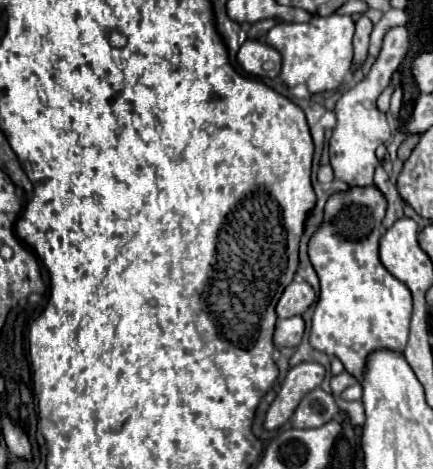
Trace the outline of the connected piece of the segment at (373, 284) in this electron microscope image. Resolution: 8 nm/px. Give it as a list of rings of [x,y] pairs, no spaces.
[[[350,188],[348,192],[338,192],[330,196],[324,208],[324,224],[310,240],[310,262],[320,278],[320,296],[312,314],[312,330],[310,344],[312,348],[326,352],[328,356],[340,358],[344,370],[356,380],[364,378],[368,356],[376,350],[394,350],[402,352],[408,342],[408,324],[412,312],[412,296],[410,290],[396,280],[378,258],[378,240],[384,234],[382,228],[384,218],[384,196],[376,192],[376,188]]]

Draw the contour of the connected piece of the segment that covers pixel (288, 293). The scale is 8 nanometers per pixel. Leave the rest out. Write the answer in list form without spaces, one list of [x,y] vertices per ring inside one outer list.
[[[292,280],[286,290],[282,292],[278,304],[276,304],[276,314],[280,318],[288,318],[288,316],[300,316],[306,312],[306,308],[314,302],[316,294],[312,290],[312,286],[304,280]]]

